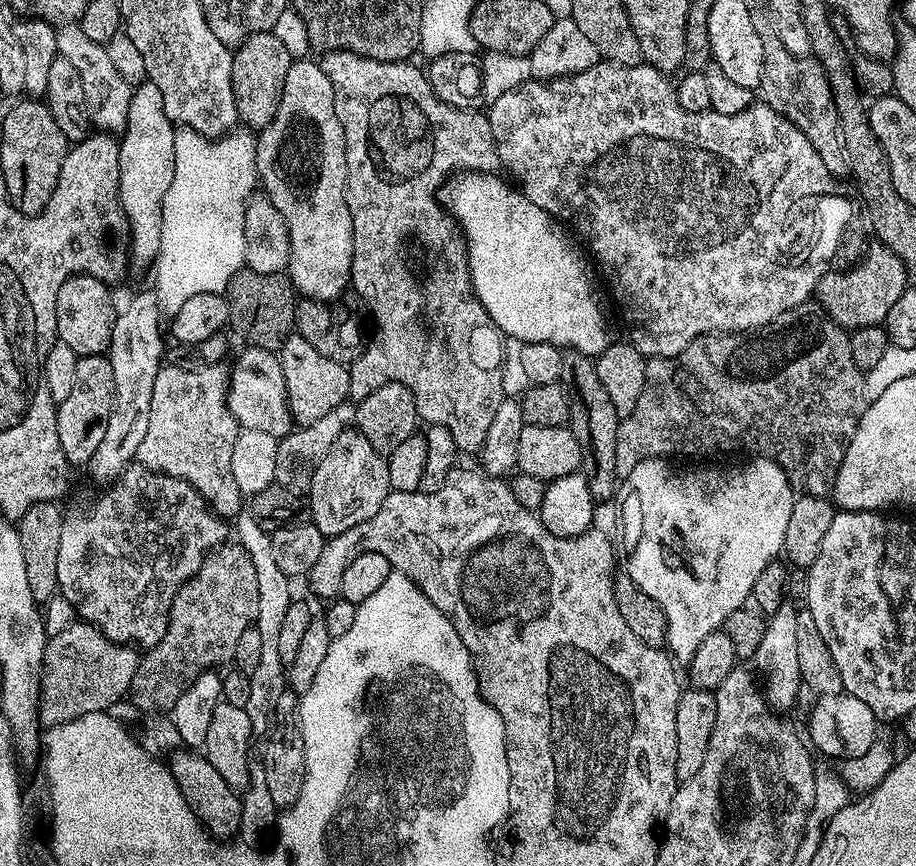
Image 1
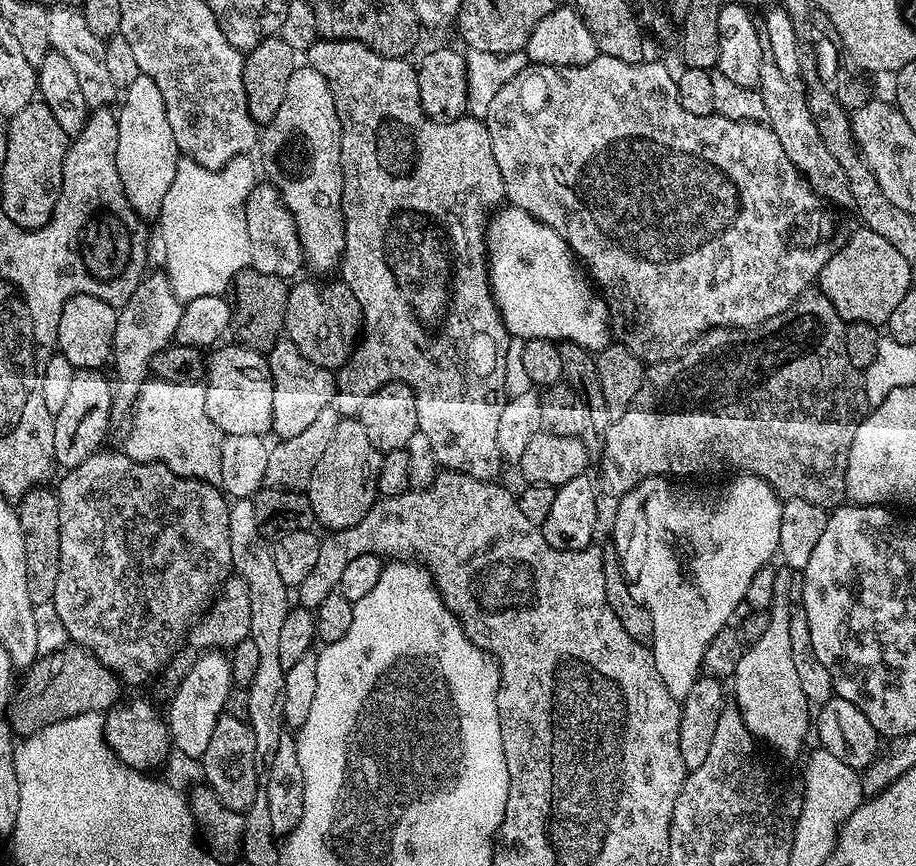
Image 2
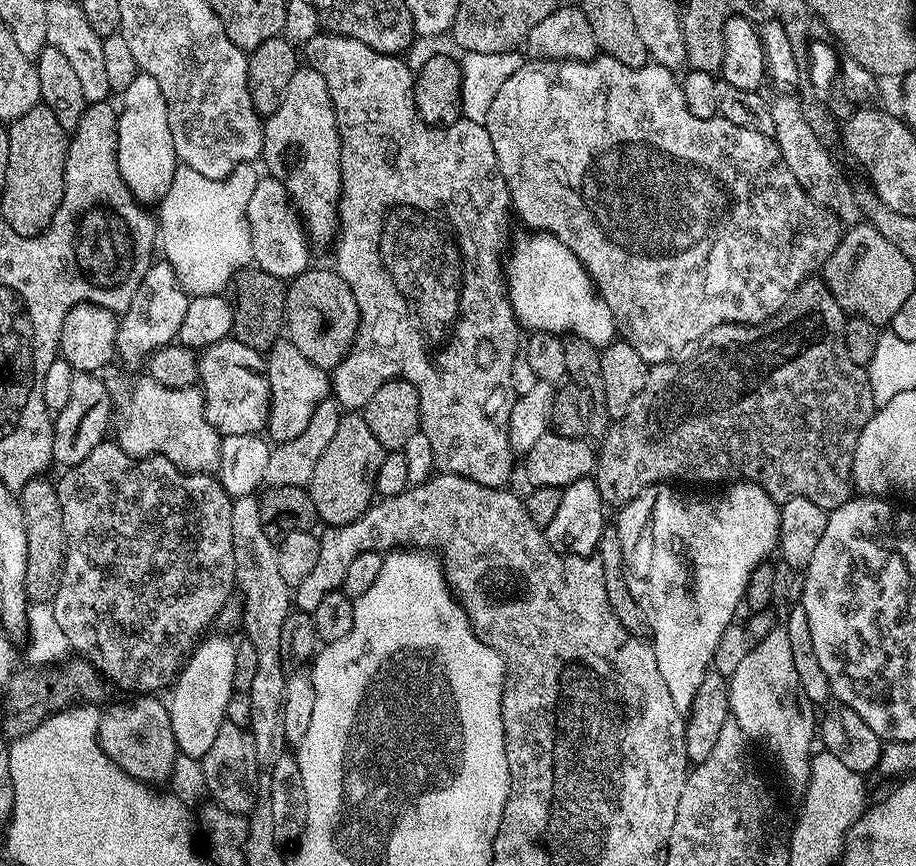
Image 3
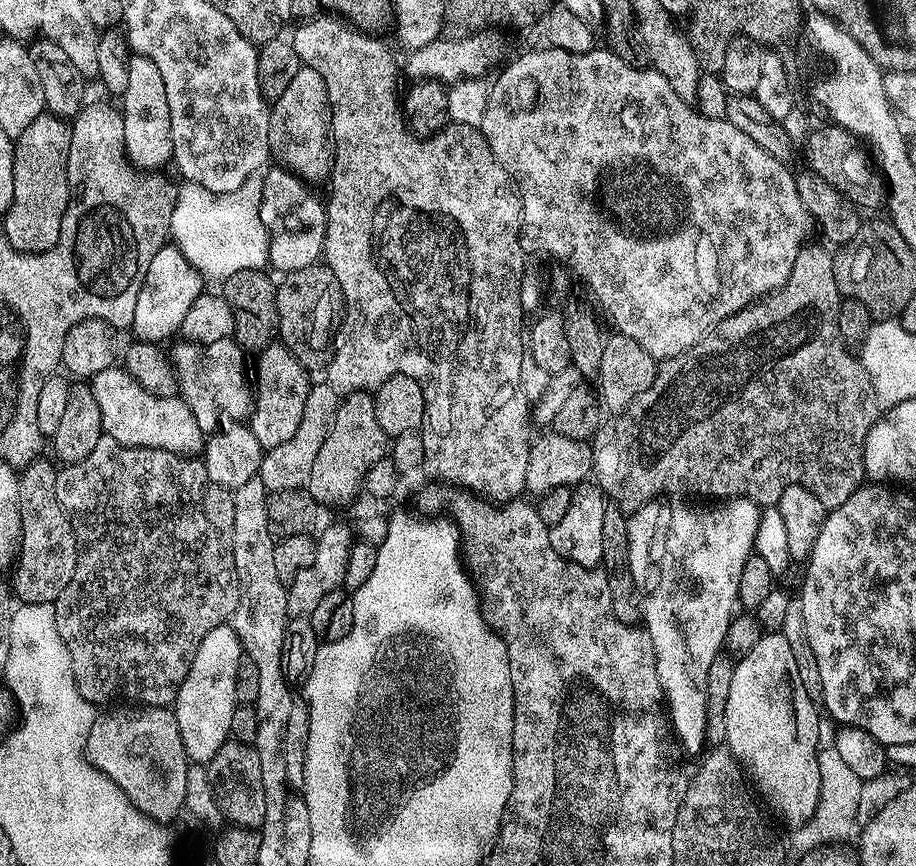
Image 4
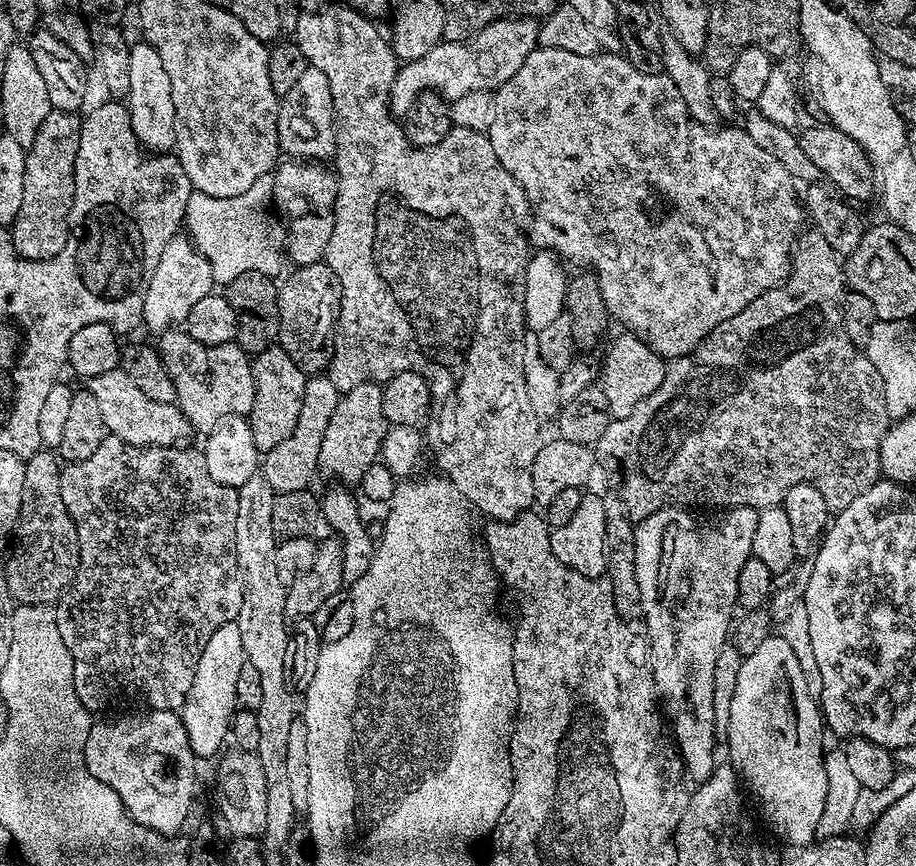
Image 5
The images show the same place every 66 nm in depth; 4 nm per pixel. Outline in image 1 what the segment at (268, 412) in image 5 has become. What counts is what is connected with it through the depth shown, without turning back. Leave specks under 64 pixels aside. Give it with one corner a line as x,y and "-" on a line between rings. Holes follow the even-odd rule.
299,334
286,337
278,355
282,374
286,378
288,407
297,421
311,422
322,418
322,414
337,411
340,403
349,399
350,374
347,363
326,358
326,354
318,354
318,350
314,350
314,346
310,346
310,342
306,342
306,338

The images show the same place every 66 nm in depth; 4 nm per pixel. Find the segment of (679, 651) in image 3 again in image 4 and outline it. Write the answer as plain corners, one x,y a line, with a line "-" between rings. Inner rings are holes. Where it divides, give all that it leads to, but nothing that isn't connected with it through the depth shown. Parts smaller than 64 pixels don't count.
743,498
713,504
713,508
691,508
680,502
680,512
672,516
672,532
668,532
668,556
664,556
660,588
656,588
652,604
642,613
643,627
654,642
658,678
672,731
685,753
705,751
706,674
710,662
724,648
726,630
738,604
738,578
742,578
742,566
753,555
752,547
760,532
761,505

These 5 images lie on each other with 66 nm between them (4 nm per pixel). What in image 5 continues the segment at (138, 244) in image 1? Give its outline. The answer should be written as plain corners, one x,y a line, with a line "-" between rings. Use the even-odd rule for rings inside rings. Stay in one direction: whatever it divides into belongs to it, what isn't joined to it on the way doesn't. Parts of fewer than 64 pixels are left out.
146,43
137,44
137,48
135,45
130,51
130,82
126,97
126,111
139,147
152,154
164,154
176,142
170,80
166,78
166,70
162,70
162,60
158,58
156,51

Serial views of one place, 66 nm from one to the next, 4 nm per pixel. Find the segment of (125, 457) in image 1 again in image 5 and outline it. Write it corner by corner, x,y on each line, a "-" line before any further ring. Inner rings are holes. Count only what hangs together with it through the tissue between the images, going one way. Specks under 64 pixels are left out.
191,239
171,240
146,277
141,312
143,327
148,327
153,334
159,334
169,331
173,326
183,325
198,298
211,296
213,292
212,267

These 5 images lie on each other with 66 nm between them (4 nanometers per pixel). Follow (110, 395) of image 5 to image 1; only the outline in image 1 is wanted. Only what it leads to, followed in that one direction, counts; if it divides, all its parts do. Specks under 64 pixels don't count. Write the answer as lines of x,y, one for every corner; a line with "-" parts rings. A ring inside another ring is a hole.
223,363
195,367
164,366
154,378
150,422
146,438
142,438
142,446
136,451
136,460
141,468
185,480
204,495
213,512
235,518
242,511
242,497
234,474
230,474
230,453
242,428
228,409
230,372

